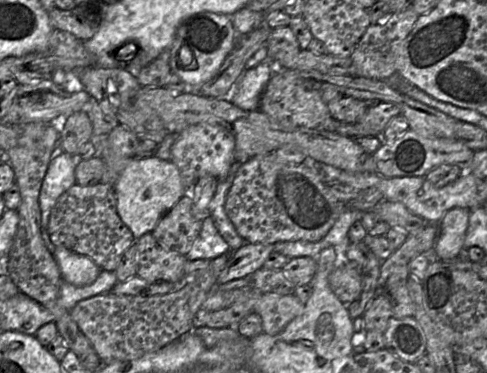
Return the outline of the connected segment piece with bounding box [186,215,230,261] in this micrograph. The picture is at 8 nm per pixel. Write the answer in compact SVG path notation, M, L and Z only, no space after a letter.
M212 217L202 221L199 236L190 251L186 254L189 261L204 259L213 260L229 251L230 247L218 232Z

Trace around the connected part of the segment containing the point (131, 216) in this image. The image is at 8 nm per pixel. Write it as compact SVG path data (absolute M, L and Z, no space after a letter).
M157 157L130 160L115 184L117 212L131 230L135 240L151 233L158 222L186 194L177 166L170 160Z

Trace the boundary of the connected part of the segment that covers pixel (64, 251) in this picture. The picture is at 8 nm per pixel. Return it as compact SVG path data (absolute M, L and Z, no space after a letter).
M55 246L53 256L62 279L74 286L92 284L102 271L89 257L72 252L64 246Z

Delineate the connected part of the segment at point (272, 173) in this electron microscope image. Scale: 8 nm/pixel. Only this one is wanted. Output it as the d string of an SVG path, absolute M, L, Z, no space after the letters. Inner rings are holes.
M267 153L256 155L239 167L227 193L224 208L237 233L246 243L273 245L283 241L321 240L348 207L347 203L335 197L330 186L324 183L309 166L278 162Z

